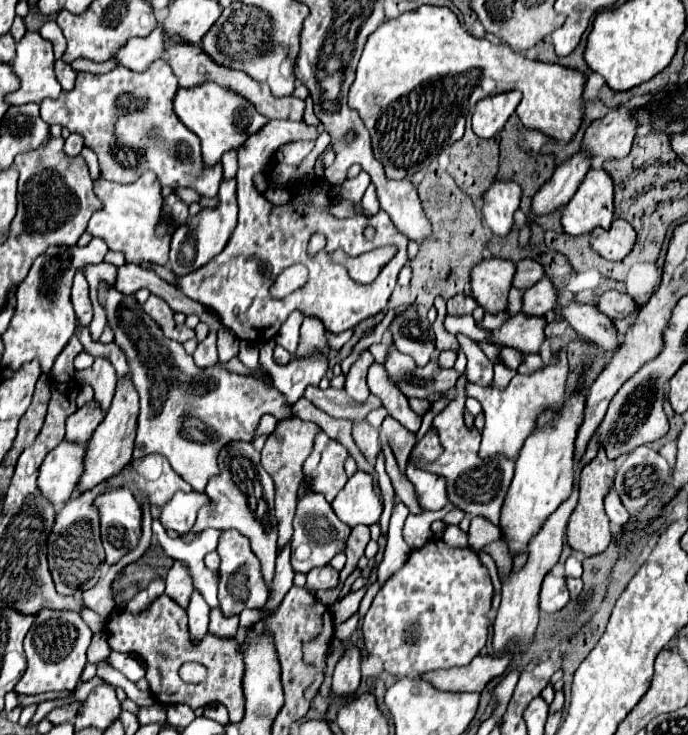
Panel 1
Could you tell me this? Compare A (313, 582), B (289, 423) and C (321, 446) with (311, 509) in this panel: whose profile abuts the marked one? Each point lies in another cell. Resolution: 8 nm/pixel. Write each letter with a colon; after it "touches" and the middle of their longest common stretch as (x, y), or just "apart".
A: touches (317, 567)
B: touches (293, 519)
C: touches (320, 494)

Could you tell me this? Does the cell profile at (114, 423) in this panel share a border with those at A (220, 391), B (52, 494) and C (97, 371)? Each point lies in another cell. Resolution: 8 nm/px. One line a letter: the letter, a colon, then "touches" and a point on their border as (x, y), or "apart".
A: touches (138, 412)
B: touches (82, 471)
C: touches (112, 397)

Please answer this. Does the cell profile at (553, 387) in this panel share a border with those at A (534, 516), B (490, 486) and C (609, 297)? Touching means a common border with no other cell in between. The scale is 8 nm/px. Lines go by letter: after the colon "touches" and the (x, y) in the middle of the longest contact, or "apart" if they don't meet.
A: touches (538, 424)
B: touches (490, 456)
C: apart

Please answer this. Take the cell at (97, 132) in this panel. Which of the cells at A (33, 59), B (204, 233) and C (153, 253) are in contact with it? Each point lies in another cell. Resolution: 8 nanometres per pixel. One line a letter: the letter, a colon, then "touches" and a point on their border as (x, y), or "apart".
A: touches (51, 98)
B: touches (218, 187)
C: touches (134, 180)

